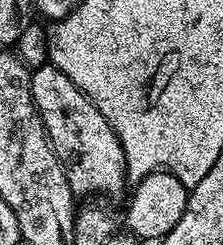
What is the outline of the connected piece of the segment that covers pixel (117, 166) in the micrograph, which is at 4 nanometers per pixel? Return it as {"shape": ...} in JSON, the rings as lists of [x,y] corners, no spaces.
{"shape":[[[46,64],[32,71],[31,92],[39,116],[49,133],[53,150],[65,169],[71,192],[81,200],[89,200],[92,194],[121,194],[127,187],[125,153],[117,133],[85,95],[63,72]]]}

